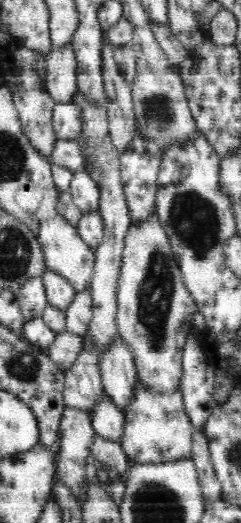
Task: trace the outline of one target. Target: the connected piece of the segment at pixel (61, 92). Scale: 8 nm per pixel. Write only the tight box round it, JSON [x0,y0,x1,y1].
[44,43,78,103]

